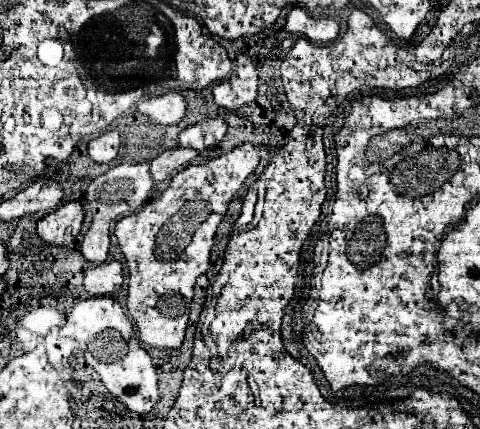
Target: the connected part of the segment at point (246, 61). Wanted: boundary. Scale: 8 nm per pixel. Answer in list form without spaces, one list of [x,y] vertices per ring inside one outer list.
[[[239,54],[235,65],[237,70],[229,76],[229,80],[213,88],[215,104],[227,110],[237,110],[257,98],[257,70],[251,64],[251,58]]]

